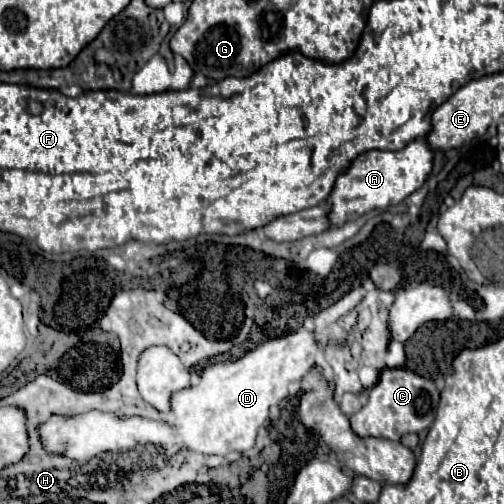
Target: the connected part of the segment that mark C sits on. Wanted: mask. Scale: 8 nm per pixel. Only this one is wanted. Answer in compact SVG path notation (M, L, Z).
M386 368L380 374L380 380L374 388L368 390L368 404L350 416L352 430L358 436L380 436L388 440L400 440L408 432L426 430L436 416L440 392L436 384L428 378L422 378L406 368Z

